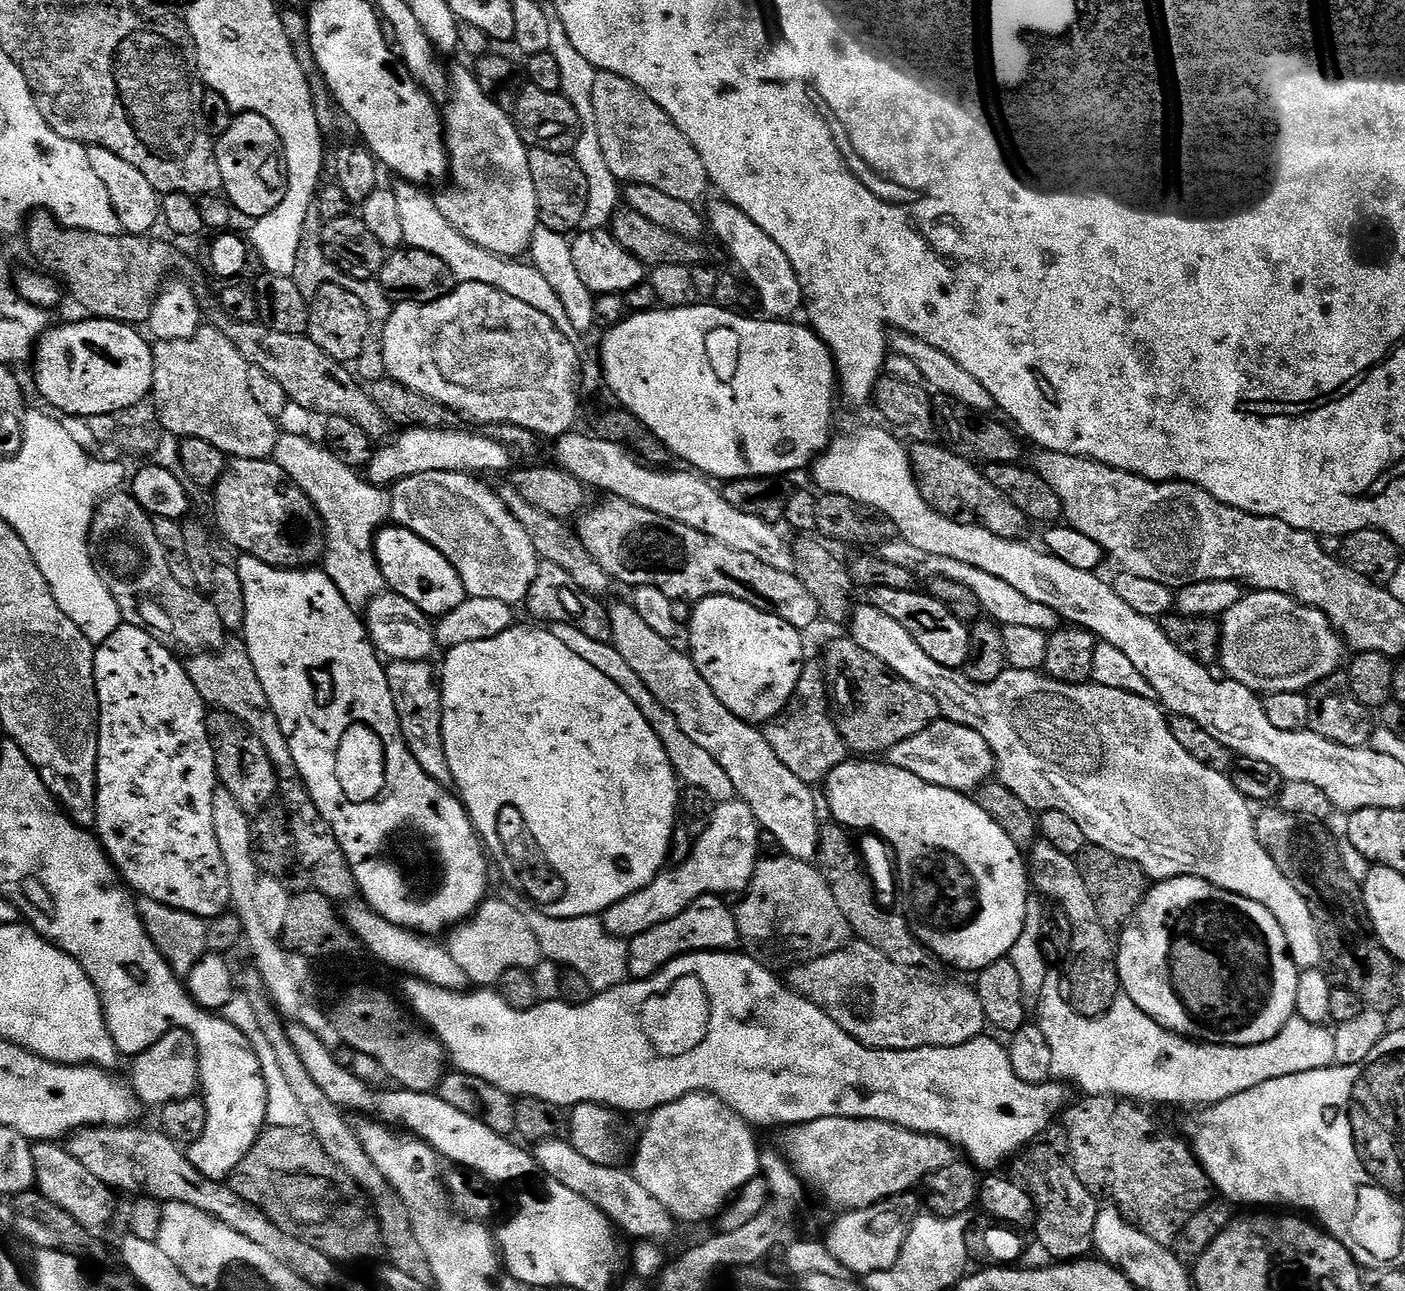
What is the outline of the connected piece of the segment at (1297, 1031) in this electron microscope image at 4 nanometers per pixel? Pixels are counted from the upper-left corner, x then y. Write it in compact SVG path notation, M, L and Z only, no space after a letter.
M1045 985L1040 993L1040 1005L1037 1006L1036 1012L1040 1015L1038 1027L1040 1033L1044 1036L1045 1043L1048 1044L1048 1066L1047 1071L1052 1072L1057 1081L1065 1082L1064 1080L1073 1080L1078 1087L1081 1088L1081 1093L1091 1094L1093 1096L1127 1096L1128 1099L1137 1102L1149 1102L1148 1100L1157 1100L1160 1104L1200 1104L1199 1106L1211 1106L1222 1102L1226 1098L1230 1098L1234 1094L1242 1094L1246 1090L1250 1090L1254 1086L1262 1086L1262 1082L1270 1082L1274 1078L1286 1078L1290 1074L1302 1074L1306 1070L1318 1070L1319 1068L1330 1068L1334 1064L1334 1038L1332 1032L1327 1027L1318 1024L1307 1024L1306 1021L1293 1018L1284 1025L1277 1036L1270 1038L1261 1044L1251 1044L1250 1046L1234 1046L1232 1044L1206 1044L1189 1040L1183 1036L1178 1036L1174 1032L1168 1032L1162 1026L1158 1026L1158 1022L1154 1022L1142 1010L1138 1010L1138 1006L1134 1006L1134 1002L1129 996L1123 994L1117 995L1115 1002L1108 1007L1108 1011L1103 1016L1083 1016L1075 1013L1074 1010L1064 1008L1059 1000L1057 1000L1054 988Z

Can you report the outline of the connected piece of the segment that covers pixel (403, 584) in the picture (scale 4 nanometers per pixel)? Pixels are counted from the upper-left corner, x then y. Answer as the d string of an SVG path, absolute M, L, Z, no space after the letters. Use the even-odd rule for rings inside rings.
M345 465L342 468L342 476L332 476L332 472L322 474L322 476L318 476L316 472L308 472L308 478L304 478L304 480L318 480L322 484L322 488L328 490L328 496L336 504L340 504L340 510L328 512L328 520L324 523L324 528L328 532L328 556L340 561L344 569L346 593L357 598L362 591L365 591L371 597L377 595L383 589L382 584L385 580L388 583L386 585L387 591L395 592L396 595L406 598L406 602L414 602L414 606L418 606L418 610L422 610L425 616L429 618L439 618L446 615L450 610L454 610L454 606L458 606L466 598L462 578L456 573L452 563L434 546L430 546L422 538L418 538L418 534L399 526L382 529L376 536L375 558L372 550L372 528L376 522L374 516L379 514L383 500L385 503L386 496L385 493L383 496L380 493L383 491L380 491L374 484L367 481L365 477L362 477L362 479L359 476L360 474L355 469ZM342 486L344 486L344 500L336 500L336 492Z

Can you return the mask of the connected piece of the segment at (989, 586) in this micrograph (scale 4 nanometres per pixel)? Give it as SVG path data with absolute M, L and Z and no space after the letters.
M903 538L881 543L878 554L886 562L893 563L894 566L902 566L921 577L923 577L922 575L928 576L927 578L941 576L950 582L958 582L958 586L966 586L966 590L970 590L974 594L974 598L978 598L981 613L1004 628L1030 626L1031 629L1051 634L1061 627L1061 617L1053 608L1042 606L1042 602L1030 602L1030 598L1026 598L1026 594L1014 590L1014 586L1002 582L1002 578L997 578L995 574L986 574L986 570L978 570L978 566L970 566L956 558L942 558L936 554L926 554L924 550L918 550L916 546L906 542Z

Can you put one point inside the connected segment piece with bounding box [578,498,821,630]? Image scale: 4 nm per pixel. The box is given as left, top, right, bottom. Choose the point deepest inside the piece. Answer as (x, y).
(638, 547)

